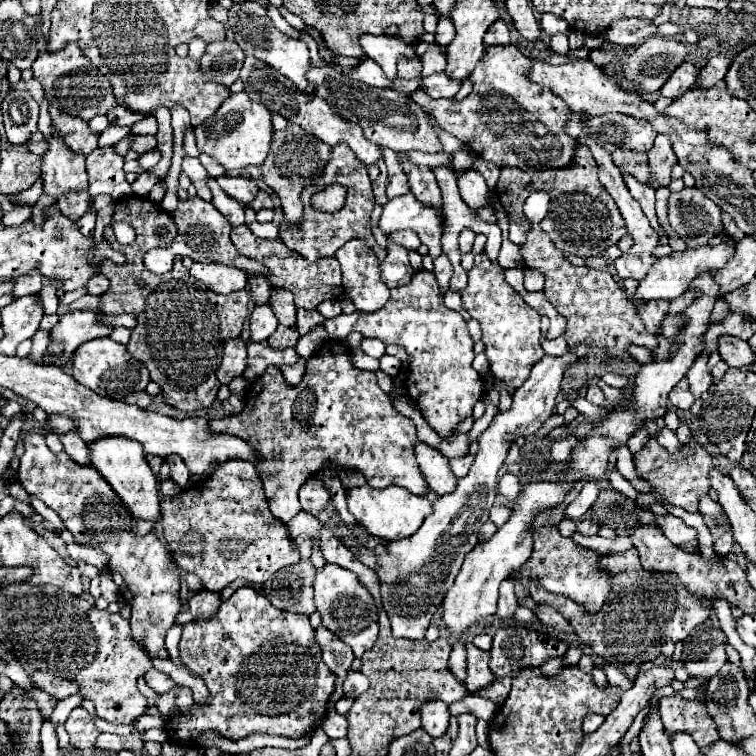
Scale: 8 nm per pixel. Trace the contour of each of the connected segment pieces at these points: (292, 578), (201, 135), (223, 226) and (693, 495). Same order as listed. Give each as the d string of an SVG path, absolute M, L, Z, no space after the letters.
M300 561L290 565L288 569L280 569L270 581L264 583L260 593L284 611L310 615L316 611L314 595L312 595L312 577L314 565L310 561Z
M230 93L230 97L220 105L220 109L196 127L196 143L202 153L214 157L226 171L238 171L248 165L262 165L274 137L272 113L266 105L250 101L248 93Z
M190 197L188 201L180 201L178 209L172 213L178 225L178 237L174 239L170 251L174 255L182 255L182 257L192 257L194 261L202 261L202 263L212 263L212 261L220 261L220 263L228 263L234 267L244 269L246 273L252 275L264 275L268 273L266 267L258 267L256 261L242 257L236 247L230 241L230 229L232 225L228 225L228 219L210 203L204 201L200 197Z
M692 437L690 443L682 445L682 449L678 453L668 453L662 445L658 445L656 439L650 439L646 447L642 447L636 455L634 455L634 467L636 471L646 471L640 473L640 477L644 481L648 481L652 485L652 493L640 493L636 497L636 503L642 507L648 507L652 503L664 501L670 505L678 505L684 507L686 511L698 511L698 501L702 495L708 495L710 491L710 471L714 469L714 461L710 457L710 453L706 451L704 445L698 445Z

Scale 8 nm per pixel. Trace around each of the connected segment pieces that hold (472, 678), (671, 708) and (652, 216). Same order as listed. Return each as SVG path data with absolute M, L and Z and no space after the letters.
M466 643L466 665L468 665L468 677L466 677L466 685L468 685L468 691L476 691L480 687L486 687L494 681L490 669L488 669L488 659L490 659L490 653L488 651L482 651L478 649L474 643Z
M680 695L662 697L660 699L660 719L668 735L674 735L678 731L690 733L696 739L698 747L710 745L720 739L716 725L712 717L708 715L704 703L686 701Z
M622 171L622 177L624 177L624 183L626 183L630 195L640 203L640 207L642 207L644 215L648 217L650 225L658 231L660 243L668 243L668 237L666 237L664 229L658 225L658 219L656 219L656 211L654 211L654 189L652 189L650 185L646 185L646 183L636 181L630 173L624 173L624 171Z

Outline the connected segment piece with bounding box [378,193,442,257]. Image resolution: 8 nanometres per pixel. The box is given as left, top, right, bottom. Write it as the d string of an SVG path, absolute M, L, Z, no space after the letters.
M412 193L394 197L384 205L378 229L384 235L410 229L418 233L420 241L428 247L431 257L438 257L442 253L440 215L434 209L424 207Z

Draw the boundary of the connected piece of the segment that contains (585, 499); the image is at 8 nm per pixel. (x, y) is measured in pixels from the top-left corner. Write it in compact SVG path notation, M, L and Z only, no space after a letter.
M586 481L578 497L565 510L566 516L572 519L580 519L592 507L598 493L598 481Z

